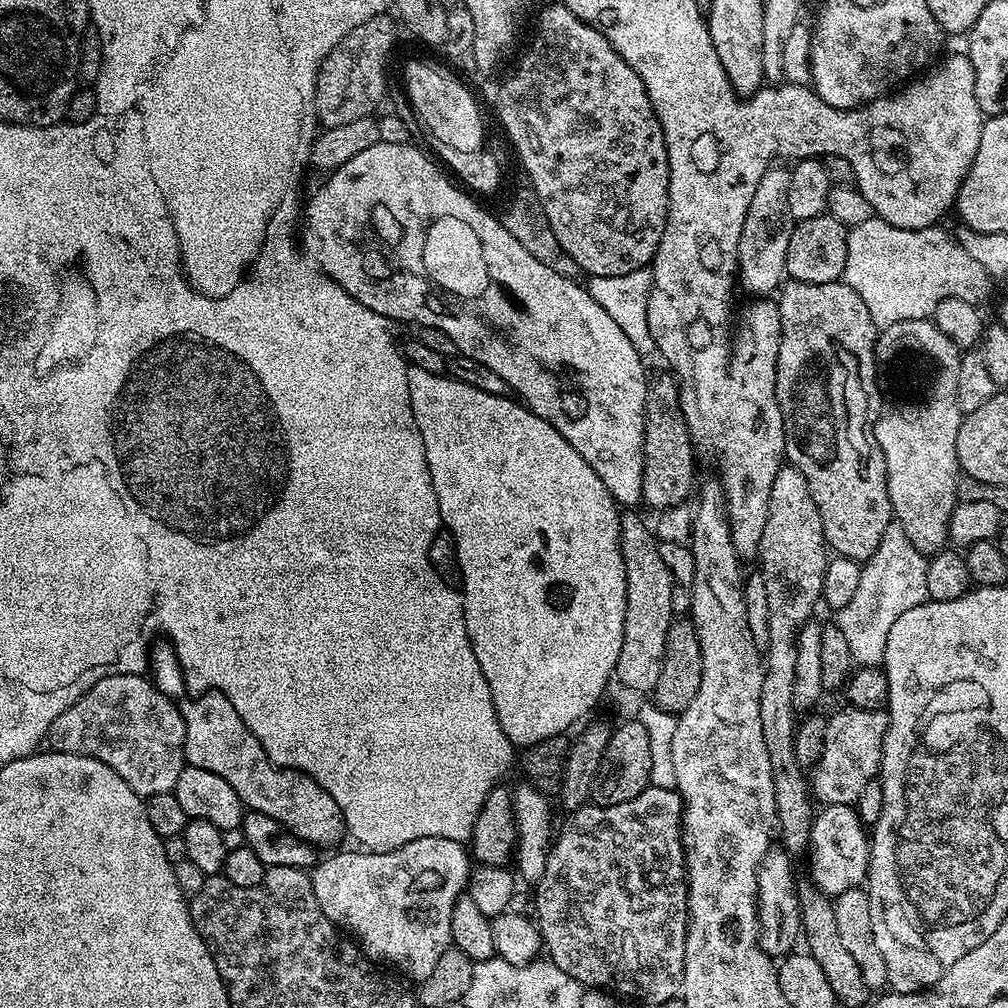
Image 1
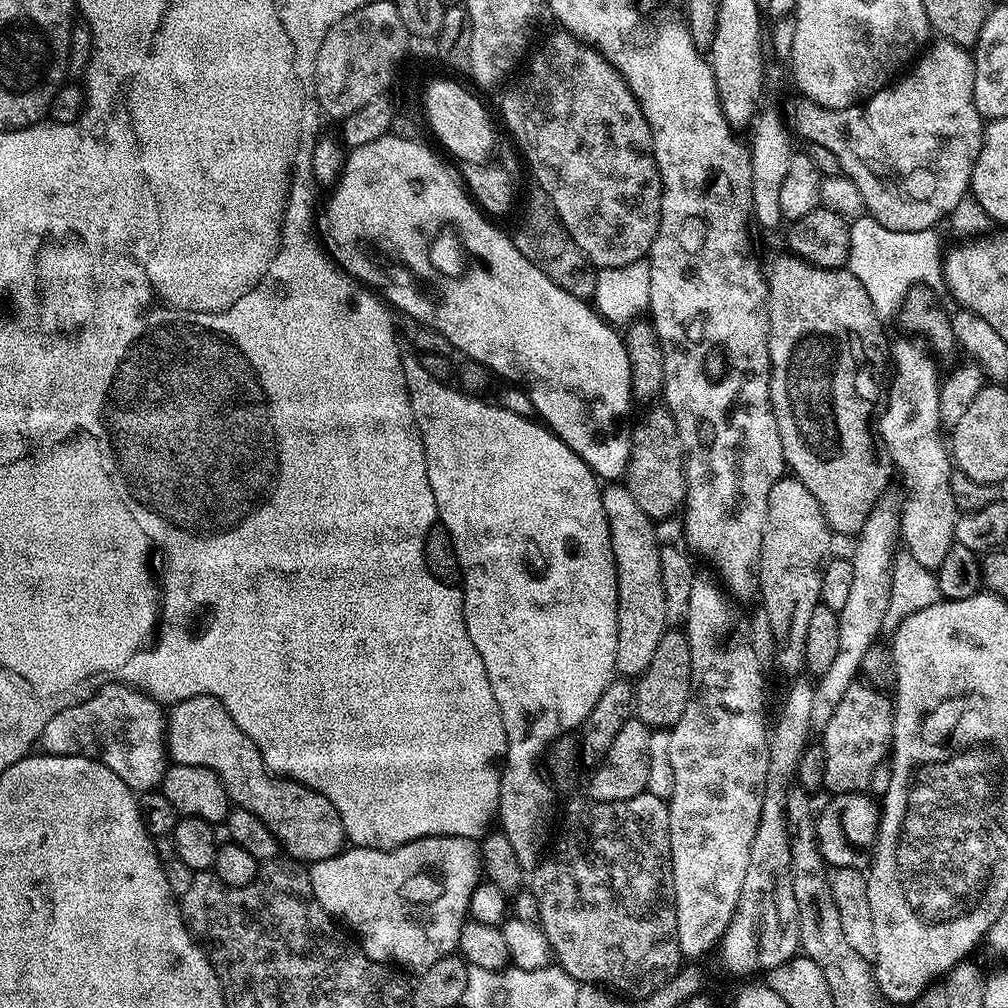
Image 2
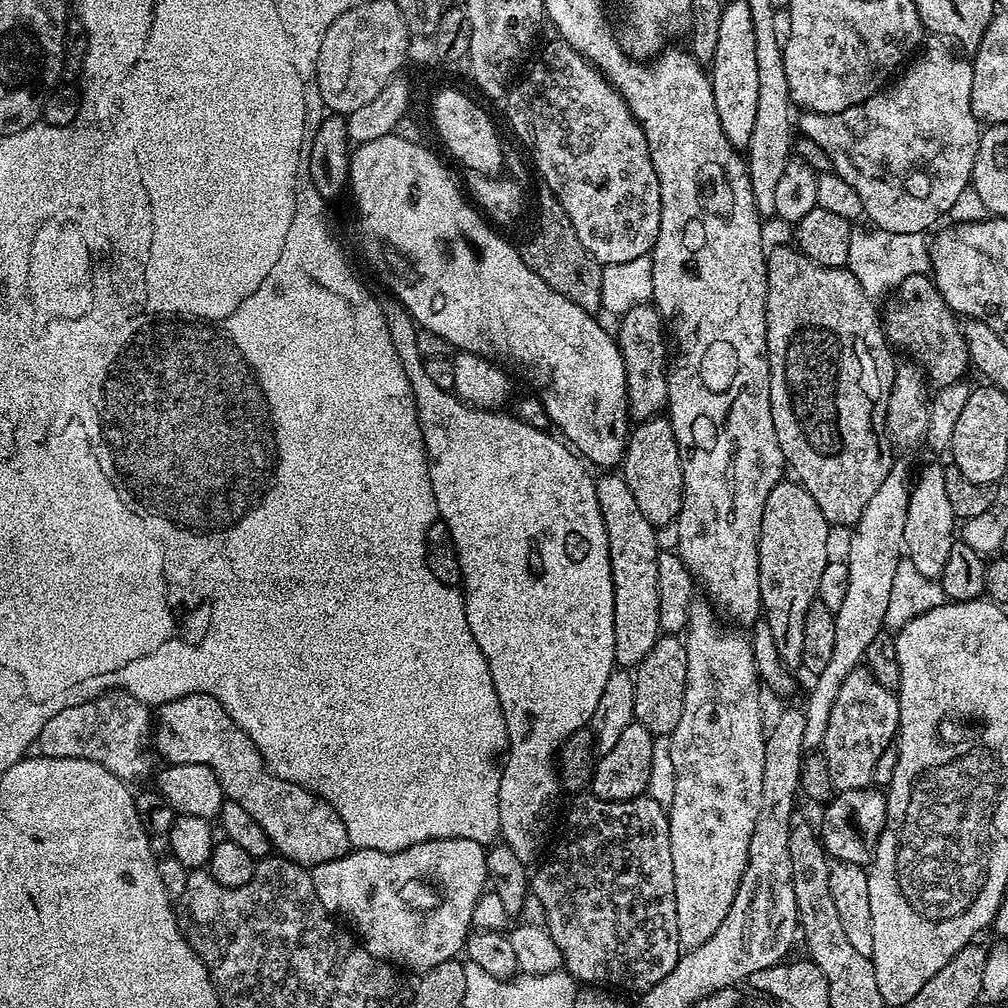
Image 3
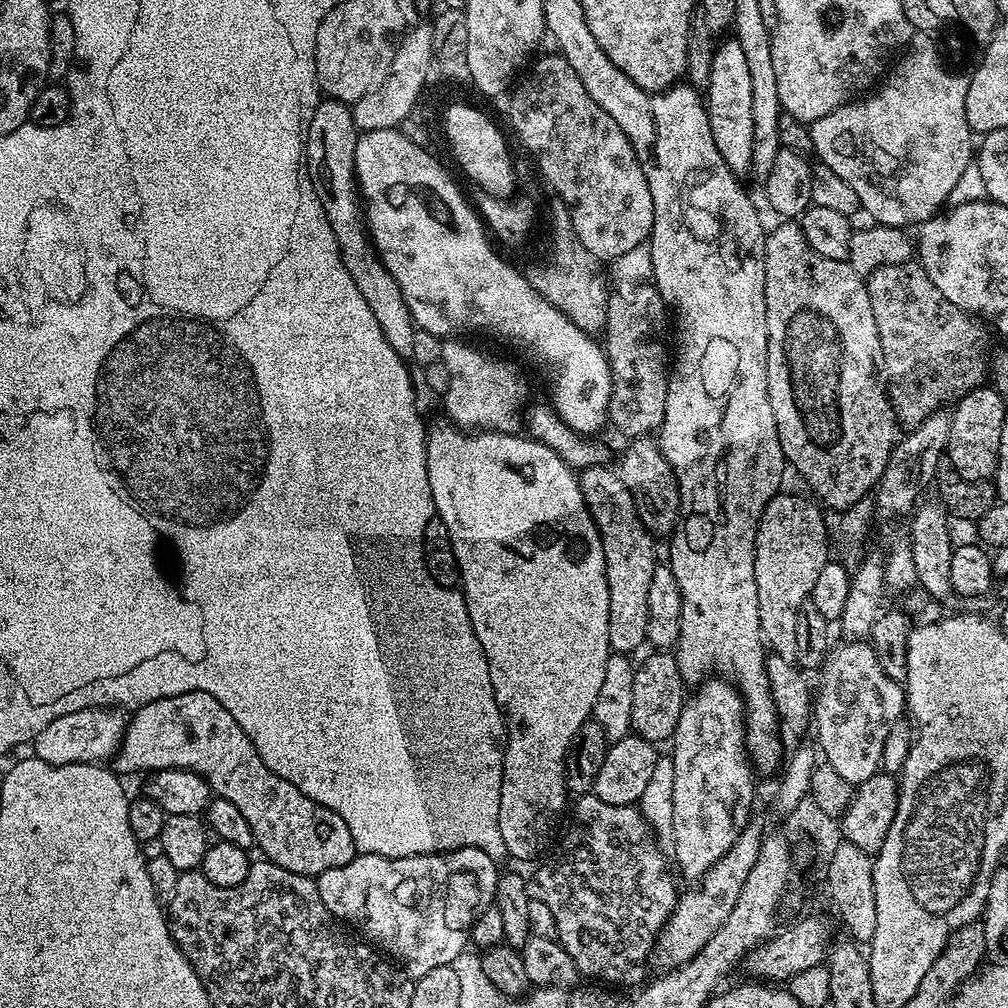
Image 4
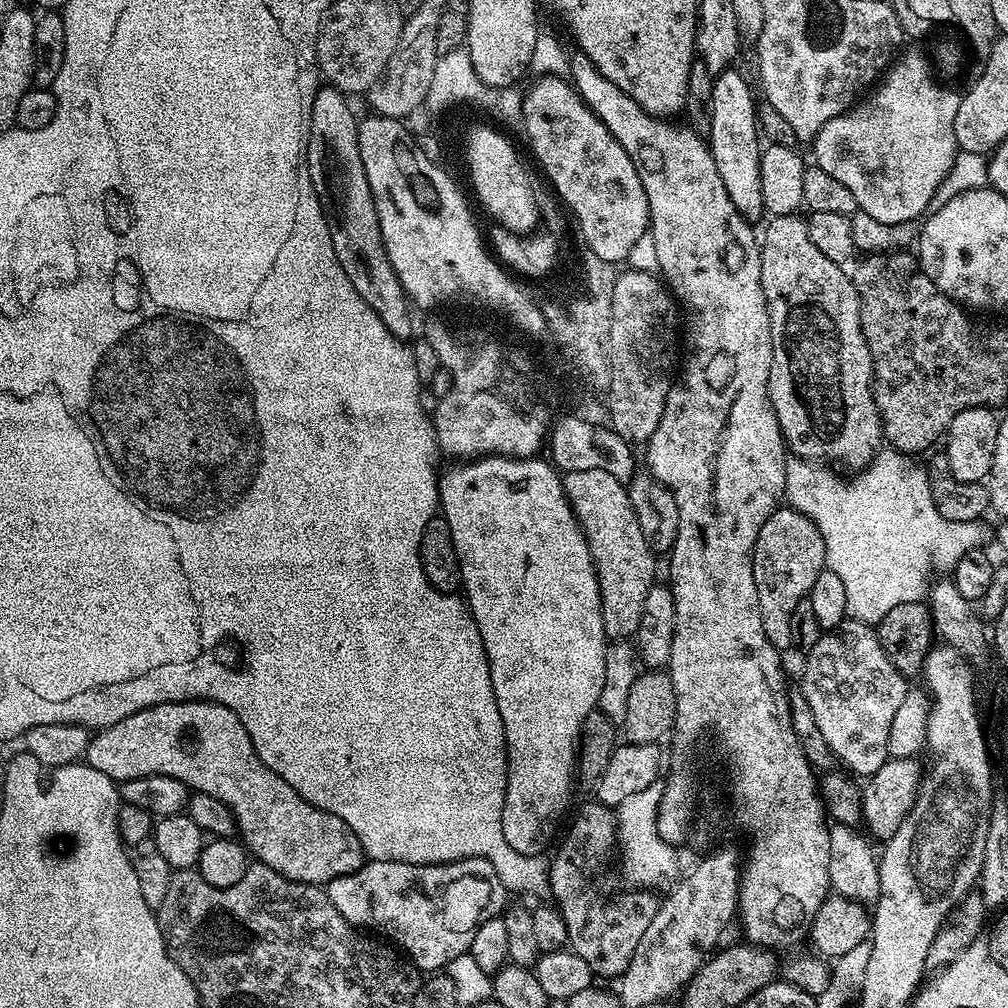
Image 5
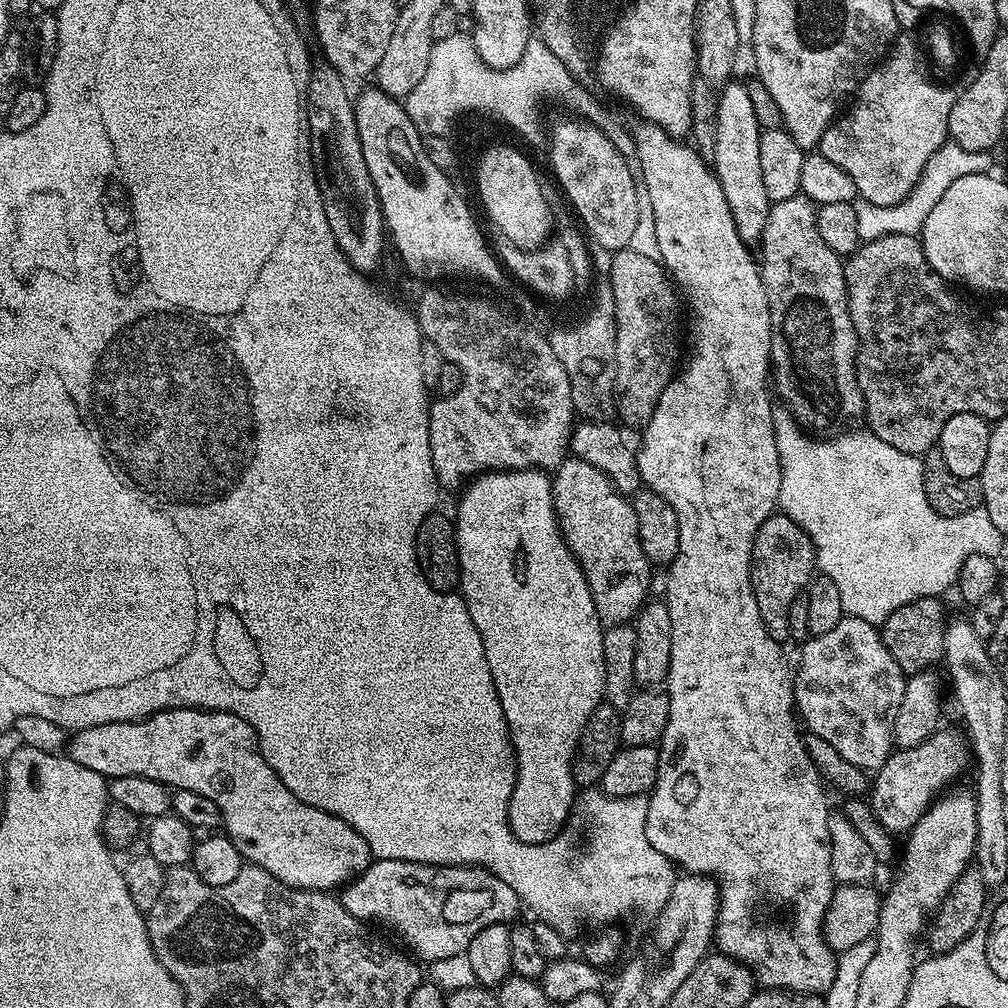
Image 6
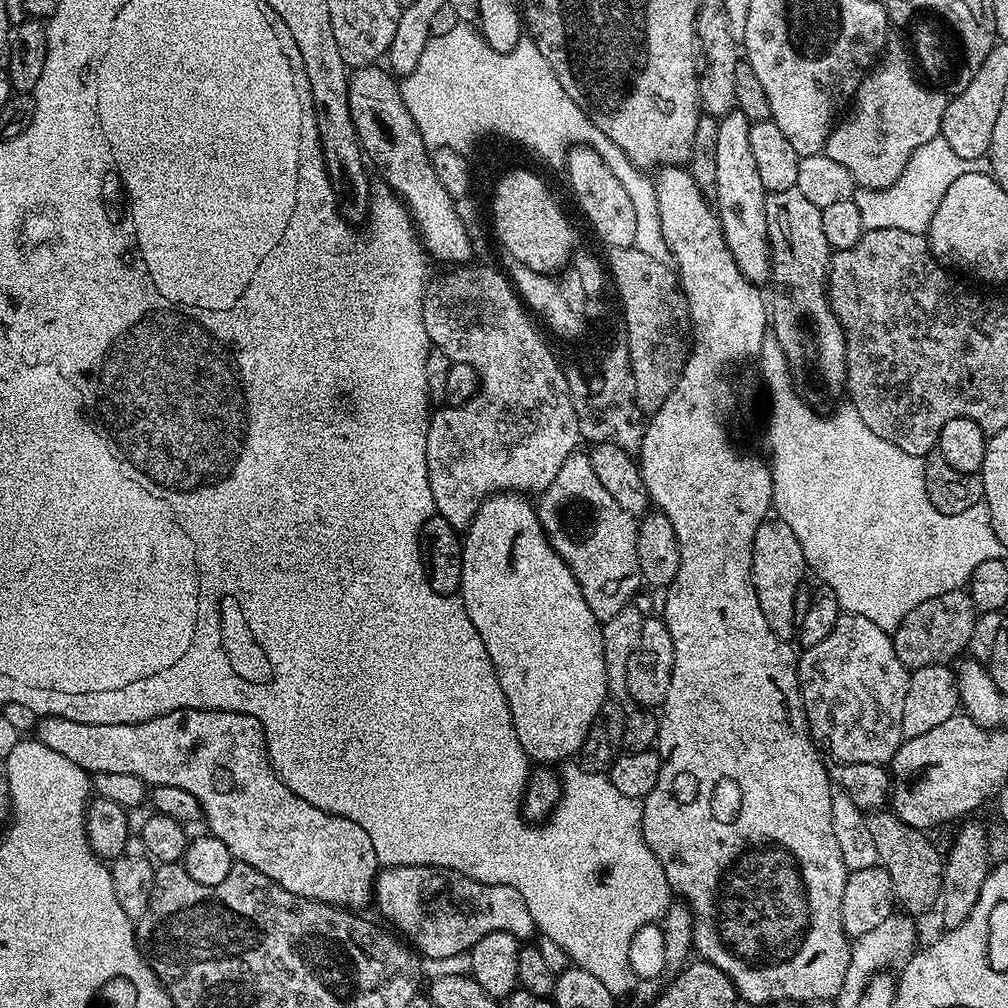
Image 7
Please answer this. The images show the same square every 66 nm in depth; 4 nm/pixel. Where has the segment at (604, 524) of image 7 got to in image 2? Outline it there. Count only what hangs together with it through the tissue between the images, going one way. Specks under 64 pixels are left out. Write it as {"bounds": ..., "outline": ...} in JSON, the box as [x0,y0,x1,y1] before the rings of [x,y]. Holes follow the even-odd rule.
{"bounds":[602,482,669,678],"outline":[[[612,482],[603,489],[602,506],[610,526],[610,542],[618,574],[618,654],[616,672],[624,678],[639,678],[650,666],[658,642],[669,627],[666,590],[662,588],[661,545],[656,541],[654,521],[634,502],[634,494],[623,483]]]}

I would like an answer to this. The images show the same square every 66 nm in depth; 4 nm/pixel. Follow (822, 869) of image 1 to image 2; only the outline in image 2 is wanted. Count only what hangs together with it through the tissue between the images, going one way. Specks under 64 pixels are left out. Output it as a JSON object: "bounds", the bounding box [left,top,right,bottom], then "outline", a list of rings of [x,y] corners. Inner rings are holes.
{"bounds":[816,792,880,870],"outline":[[[842,792],[833,795],[831,799],[825,808],[819,809],[816,817],[816,840],[820,844],[825,864],[836,870],[867,869],[871,865],[873,853],[860,852],[860,848],[871,849],[876,843],[876,834],[880,831],[877,801],[864,792]]]}

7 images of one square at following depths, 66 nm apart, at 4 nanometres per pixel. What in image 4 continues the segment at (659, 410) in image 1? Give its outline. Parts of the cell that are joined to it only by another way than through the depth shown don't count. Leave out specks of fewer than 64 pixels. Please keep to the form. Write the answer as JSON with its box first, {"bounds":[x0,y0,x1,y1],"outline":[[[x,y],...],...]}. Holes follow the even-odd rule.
{"bounds":[618,435,681,537],"outline":[[[655,435],[638,436],[629,439],[627,444],[628,449],[620,460],[618,471],[626,490],[630,490],[630,498],[634,498],[638,518],[642,518],[642,526],[646,526],[646,530],[652,533],[653,537],[671,537],[681,518],[680,487],[674,470],[661,456],[660,441]]]}

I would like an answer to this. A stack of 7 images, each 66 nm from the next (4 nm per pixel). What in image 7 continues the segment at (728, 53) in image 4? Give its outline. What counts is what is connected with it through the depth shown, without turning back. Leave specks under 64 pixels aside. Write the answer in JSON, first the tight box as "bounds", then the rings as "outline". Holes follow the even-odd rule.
{"bounds":[714,110,772,286],"outline":[[[733,110],[719,117],[716,141],[718,142],[718,182],[714,193],[714,211],[720,220],[724,241],[738,266],[738,270],[742,270],[744,277],[757,286],[767,285],[772,274],[772,255],[770,254],[768,231],[766,230],[766,206],[764,205],[766,193],[762,186],[762,178],[758,174],[758,166],[754,162],[754,152],[750,150],[748,115],[739,110]]]}

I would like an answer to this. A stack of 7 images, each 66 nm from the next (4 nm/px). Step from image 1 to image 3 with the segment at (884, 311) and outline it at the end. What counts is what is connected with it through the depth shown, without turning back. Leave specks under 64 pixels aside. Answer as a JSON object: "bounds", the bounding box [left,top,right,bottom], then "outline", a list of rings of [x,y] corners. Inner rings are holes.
{"bounds":[847,227,931,296],"outline":[[[878,227],[870,230],[853,229],[850,240],[847,269],[871,296],[893,291],[906,278],[925,275],[931,269],[931,249],[923,233],[896,234]]]}

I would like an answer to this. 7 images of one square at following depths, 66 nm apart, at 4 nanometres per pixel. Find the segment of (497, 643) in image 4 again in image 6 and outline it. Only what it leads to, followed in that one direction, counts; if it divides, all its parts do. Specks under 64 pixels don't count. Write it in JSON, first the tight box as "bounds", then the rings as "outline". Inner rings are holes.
{"bounds":[454,468,605,844],"outline":[[[515,468],[513,472],[486,472],[475,477],[460,494],[460,505],[456,508],[456,516],[454,515],[456,545],[460,559],[459,591],[464,597],[465,609],[472,619],[472,627],[476,628],[480,635],[480,647],[486,654],[488,674],[494,678],[494,690],[498,694],[498,702],[506,718],[508,737],[512,740],[513,750],[516,751],[516,790],[510,798],[508,824],[512,827],[512,833],[522,842],[545,844],[555,836],[561,835],[563,828],[560,827],[570,820],[569,809],[578,799],[578,785],[572,776],[572,762],[582,734],[582,726],[586,726],[586,718],[590,718],[590,714],[594,714],[594,710],[604,700],[605,625],[601,624],[598,618],[598,610],[594,606],[586,574],[564,541],[564,535],[560,533],[560,521],[556,518],[556,507],[552,501],[552,481],[547,471],[539,468]]]}

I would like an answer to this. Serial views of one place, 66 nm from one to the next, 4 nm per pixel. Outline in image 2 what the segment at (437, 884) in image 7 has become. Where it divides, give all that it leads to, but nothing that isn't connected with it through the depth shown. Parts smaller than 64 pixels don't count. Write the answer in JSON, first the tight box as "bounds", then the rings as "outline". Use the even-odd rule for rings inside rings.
{"bounds":[308,836,482,974],"outline":[[[418,836],[414,842],[397,844],[391,848],[348,846],[334,858],[315,861],[308,868],[308,877],[310,878],[310,886],[314,890],[314,898],[318,898],[318,902],[328,911],[333,920],[341,925],[349,924],[360,935],[360,940],[358,939],[359,947],[364,949],[364,953],[371,960],[377,960],[379,964],[388,964],[391,961],[393,965],[401,964],[402,967],[409,968],[412,974],[419,974],[430,970],[430,966],[434,966],[434,962],[438,962],[438,958],[446,958],[459,949],[462,926],[470,916],[468,911],[470,898],[474,894],[476,885],[481,883],[482,880],[480,849],[477,841],[471,836]]]}

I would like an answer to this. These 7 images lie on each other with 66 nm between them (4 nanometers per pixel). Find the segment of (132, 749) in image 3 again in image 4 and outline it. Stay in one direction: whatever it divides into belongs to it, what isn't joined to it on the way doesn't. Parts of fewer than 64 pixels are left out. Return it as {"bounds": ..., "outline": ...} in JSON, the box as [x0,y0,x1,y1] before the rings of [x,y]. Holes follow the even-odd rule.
{"bounds":[31,708,126,766],"outline":[[[87,708],[78,710],[74,714],[62,714],[62,718],[54,718],[50,726],[41,728],[35,739],[31,741],[35,759],[53,764],[66,766],[67,764],[94,764],[115,753],[120,739],[124,737],[126,716],[123,711],[111,708]]]}

